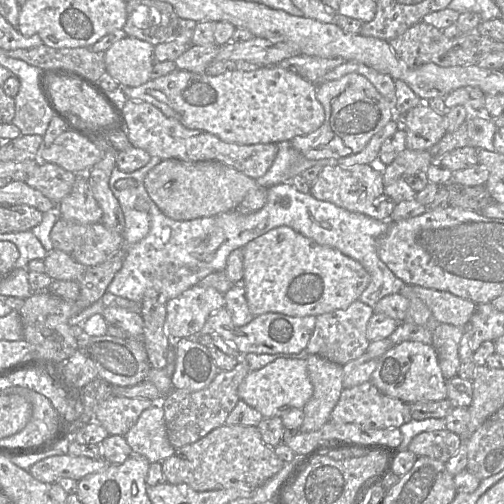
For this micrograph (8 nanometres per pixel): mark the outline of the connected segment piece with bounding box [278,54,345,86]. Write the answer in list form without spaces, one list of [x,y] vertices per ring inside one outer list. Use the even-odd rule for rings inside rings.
[[[300,54],[284,59],[278,65],[283,69],[307,79],[317,86],[321,84],[321,78],[326,73],[344,62],[342,58],[321,58]]]

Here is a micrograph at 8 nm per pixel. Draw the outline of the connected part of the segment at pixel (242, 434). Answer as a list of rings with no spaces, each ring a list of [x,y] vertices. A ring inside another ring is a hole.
[[[223,425],[208,433],[198,441],[175,450],[175,453],[164,459],[162,471],[170,484],[187,484],[195,491],[211,491],[229,488],[259,488],[276,475],[284,466],[284,461],[266,445],[258,427],[243,425]]]

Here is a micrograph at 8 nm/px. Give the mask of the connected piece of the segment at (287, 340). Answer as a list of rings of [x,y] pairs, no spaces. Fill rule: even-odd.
[[[224,308],[212,313],[206,320],[200,334],[219,335],[236,347],[241,355],[247,353],[277,354],[299,353],[303,351],[313,333],[316,316],[289,316],[281,313],[268,312],[254,316],[244,326],[235,326],[230,313]]]

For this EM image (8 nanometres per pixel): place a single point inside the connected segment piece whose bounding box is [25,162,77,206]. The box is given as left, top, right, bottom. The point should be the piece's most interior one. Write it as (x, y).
(54, 182)

